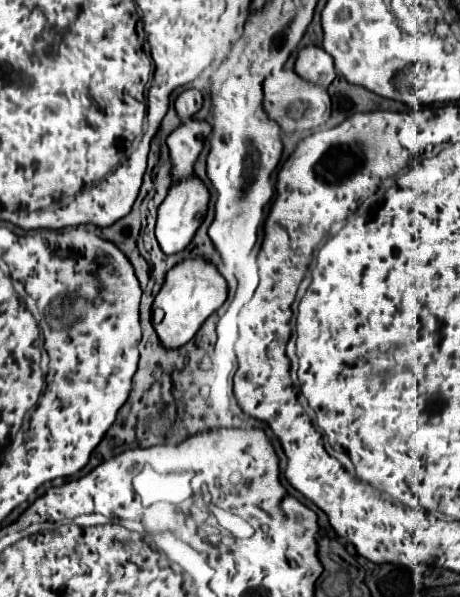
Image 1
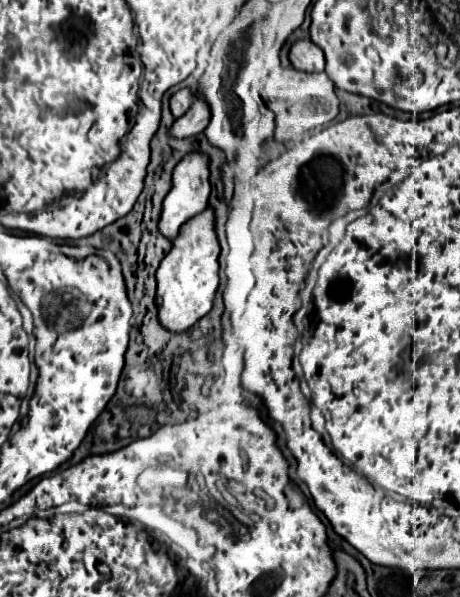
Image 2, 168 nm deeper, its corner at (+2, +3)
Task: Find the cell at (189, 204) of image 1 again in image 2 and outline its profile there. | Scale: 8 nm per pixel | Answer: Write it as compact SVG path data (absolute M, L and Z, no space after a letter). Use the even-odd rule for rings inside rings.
M188 152L174 168L174 184L172 190L168 192L168 196L164 198L164 206L162 206L162 218L160 218L160 232L166 238L174 238L180 230L180 226L190 220L192 216L196 216L198 212L202 212L208 206L208 196L210 196L210 170L208 170L208 156L204 152Z

